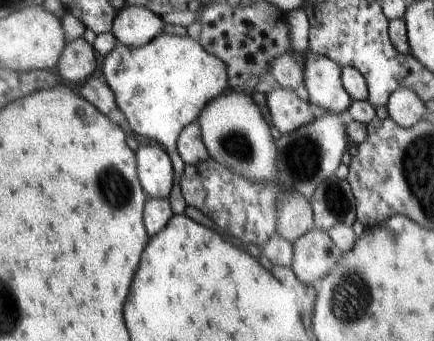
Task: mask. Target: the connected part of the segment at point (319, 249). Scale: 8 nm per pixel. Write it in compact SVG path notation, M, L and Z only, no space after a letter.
M312 229L292 243L292 267L295 277L305 285L314 287L331 273L342 251L335 247L328 231Z

